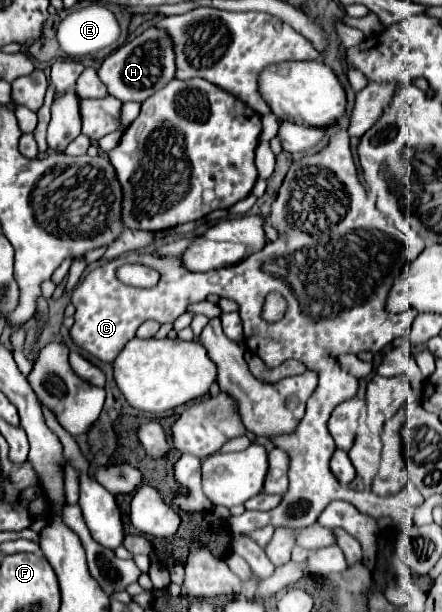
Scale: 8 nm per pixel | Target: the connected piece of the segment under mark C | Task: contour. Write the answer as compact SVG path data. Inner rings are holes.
M340 129L332 137L330 145L326 149L322 149L320 153L306 155L306 157L292 163L292 167L290 167L290 171L280 187L280 193L278 193L276 201L272 203L270 223L272 223L272 227L276 227L280 231L280 239L276 243L268 243L262 251L250 255L248 259L244 259L236 265L224 267L224 269L216 269L216 271L208 271L208 273L192 273L192 271L186 271L180 257L160 257L156 253L136 253L136 251L94 267L84 277L80 287L76 287L72 291L72 305L76 307L76 313L74 313L76 323L70 329L70 337L74 339L76 345L80 345L88 353L96 355L100 361L112 363L116 359L116 355L122 351L122 347L126 347L126 343L136 335L136 329L144 321L154 319L158 323L172 323L186 311L186 307L190 303L204 301L206 295L218 295L218 297L226 297L226 299L236 301L238 307L242 309L246 347L254 349L254 353L264 361L264 365L268 369L280 365L284 359L298 359L310 371L318 373L318 387L306 403L306 413L304 413L304 419L300 421L300 427L296 427L296 431L292 435L276 435L276 439L272 439L272 443L276 447L286 449L292 455L292 463L290 463L290 471L288 471L288 477L290 477L288 493L282 497L280 505L274 507L272 511L266 511L266 513L244 511L240 517L230 517L228 523L230 523L232 531L250 533L250 531L262 529L266 525L292 527L292 529L308 527L308 525L316 523L318 515L324 511L324 507L336 499L352 503L360 513L370 515L374 519L390 517L394 521L402 521L408 515L408 505L406 505L406 499L402 493L392 495L392 497L380 497L380 495L366 493L366 491L354 491L354 489L342 485L338 479L334 479L328 463L330 463L332 453L336 451L336 443L334 443L326 423L328 423L334 407L346 399L352 399L359 387L358 379L354 378L354 375L350 375L346 369L342 369L340 355L358 355L360 351L376 353L376 351L382 351L392 341L393 347L396 348L399 347L400 335L406 337L410 333L416 311L404 311L404 313L390 315L390 311L384 311L384 299L388 299L388 291L390 291L392 283L396 283L396 275L400 275L400 271L404 269L404 263L410 263L412 259L416 259L416 255L420 255L420 251L424 251L424 239L416 231L410 231L410 233L400 231L398 227L394 227L392 221L388 221L386 215L382 215L378 211L372 195L358 179L358 169L354 165L354 157L350 151L350 137L348 137L346 129ZM318 215L344 215L344 217L338 223L330 225L328 231L318 231ZM120 263L142 263L142 265L154 267L160 271L160 283L156 287L150 287L150 289L126 287L116 279L116 269L120 267ZM270 291L282 293L284 299L288 301L286 317L280 323L272 323L272 325L262 321L262 317L258 315L258 307L262 307L264 297Z

